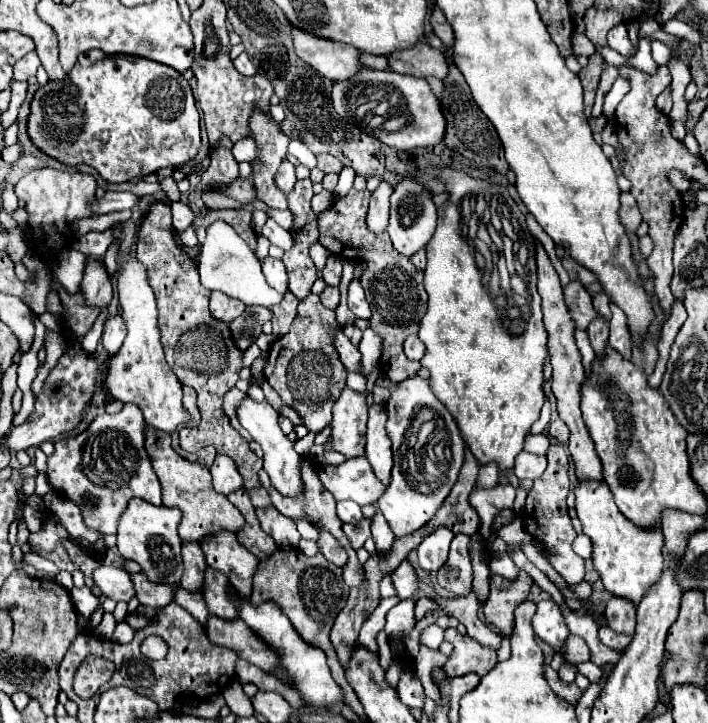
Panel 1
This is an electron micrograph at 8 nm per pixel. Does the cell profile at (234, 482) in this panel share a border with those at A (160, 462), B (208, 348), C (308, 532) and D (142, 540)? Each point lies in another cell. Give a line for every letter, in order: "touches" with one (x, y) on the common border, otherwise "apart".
A: touches (212, 484)
B: touches (235, 465)
C: apart
D: apart

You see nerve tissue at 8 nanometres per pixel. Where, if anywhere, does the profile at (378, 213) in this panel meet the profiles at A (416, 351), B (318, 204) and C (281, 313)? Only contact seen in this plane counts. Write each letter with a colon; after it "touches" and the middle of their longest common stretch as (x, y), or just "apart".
A: apart
B: apart
C: apart

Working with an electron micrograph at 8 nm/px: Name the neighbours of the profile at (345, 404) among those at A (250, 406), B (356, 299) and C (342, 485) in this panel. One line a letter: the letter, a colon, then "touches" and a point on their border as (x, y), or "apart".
A: apart
B: apart
C: touches (355, 456)

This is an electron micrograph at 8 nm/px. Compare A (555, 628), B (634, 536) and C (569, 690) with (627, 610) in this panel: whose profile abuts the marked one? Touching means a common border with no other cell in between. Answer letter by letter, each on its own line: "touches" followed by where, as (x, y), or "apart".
A: apart
B: touches (625, 597)
C: apart

